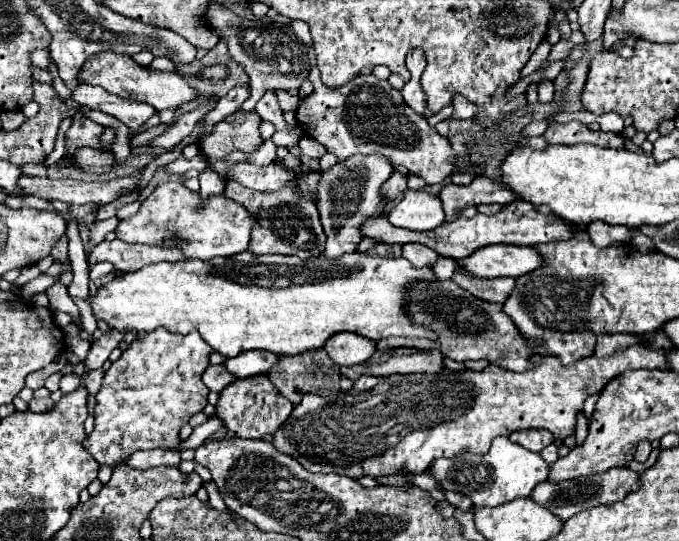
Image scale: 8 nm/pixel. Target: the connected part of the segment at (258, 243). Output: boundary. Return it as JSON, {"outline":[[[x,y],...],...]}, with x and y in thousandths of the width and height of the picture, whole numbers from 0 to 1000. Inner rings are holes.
{"outline":[[[333,335],[330,360],[353,379],[359,379],[371,397],[377,401],[377,412],[371,420],[368,434],[368,453],[365,464],[374,471],[389,471],[389,468],[412,468],[412,471],[433,471],[442,479],[457,479],[468,475],[477,468],[477,427],[468,405],[468,386],[462,375],[462,364],[454,353],[445,353],[433,346],[430,338],[421,338],[409,353],[395,353],[395,357],[380,357],[374,349],[365,349],[353,342],[351,335]]]}

